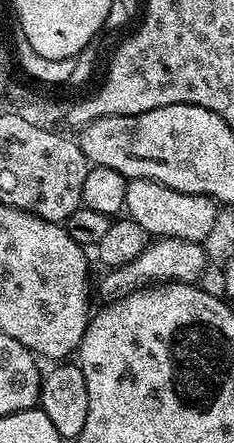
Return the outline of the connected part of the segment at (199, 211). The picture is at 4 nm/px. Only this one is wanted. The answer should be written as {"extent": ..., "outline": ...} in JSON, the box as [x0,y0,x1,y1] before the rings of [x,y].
{"extent":[124,180,218,241],"outline":[[[129,180],[126,186],[124,212],[127,219],[138,222],[138,226],[152,238],[207,241],[207,236],[216,228],[216,211],[218,205],[209,196],[182,194],[153,180]]]}

